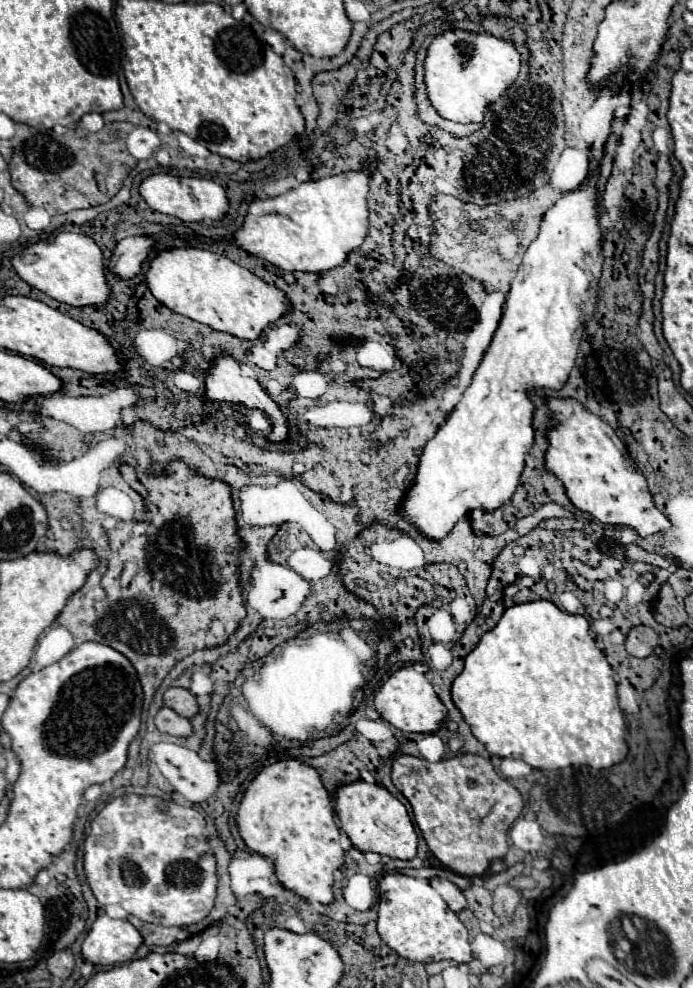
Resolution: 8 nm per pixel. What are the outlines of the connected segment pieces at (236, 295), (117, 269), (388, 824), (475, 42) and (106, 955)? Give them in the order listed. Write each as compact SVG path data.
M194 246L158 252L150 260L146 284L152 296L170 310L208 324L214 330L234 334L242 340L256 340L268 324L276 322L284 312L290 310L290 302L282 290L266 284L226 256Z
M140 234L120 240L114 246L112 258L108 260L108 270L114 276L118 276L120 280L134 278L140 272L146 256L150 254L152 244L154 244L152 238L146 238L146 236L140 236Z
M364 780L338 788L336 816L340 820L342 832L360 852L376 852L398 860L412 860L416 856L418 836L408 816L408 810L386 788L378 784L368 784Z
M446 30L442 34L438 34L428 50L426 50L426 58L424 58L424 88L426 88L426 96L432 104L432 108L446 120L452 122L482 122L484 120L484 112L490 104L494 104L506 90L508 86L512 86L520 74L520 52L516 50L512 40L506 38L498 38L490 32L470 32L470 30Z
M104 914L96 918L86 940L82 942L82 954L92 964L122 964L134 958L140 944L142 934L128 920Z

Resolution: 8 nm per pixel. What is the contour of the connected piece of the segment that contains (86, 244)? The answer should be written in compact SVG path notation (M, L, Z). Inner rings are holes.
M60 232L36 244L30 244L20 254L12 256L12 266L20 280L68 306L106 304L110 286L104 276L104 256L90 236Z

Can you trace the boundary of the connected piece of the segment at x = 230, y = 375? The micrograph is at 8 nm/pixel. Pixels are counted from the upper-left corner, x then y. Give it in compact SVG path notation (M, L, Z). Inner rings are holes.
M218 356L212 370L208 372L208 378L206 378L206 400L208 402L232 402L232 404L242 404L242 406L248 406L248 408L260 408L272 422L272 432L268 436L270 442L280 442L280 440L286 440L286 434L288 434L288 428L286 428L286 418L280 410L280 406L264 392L264 388L258 384L256 378L252 376L246 376L242 366L232 358L232 356Z

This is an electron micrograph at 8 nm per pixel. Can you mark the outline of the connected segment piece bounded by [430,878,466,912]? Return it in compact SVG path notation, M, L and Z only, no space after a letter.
M432 878L430 886L442 896L442 900L448 904L452 912L460 912L466 908L466 898L458 886L454 886L450 880L444 878Z

